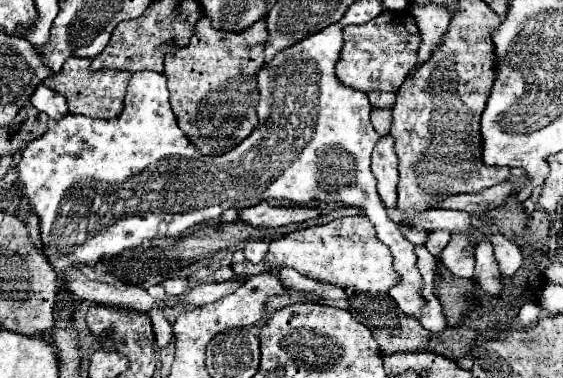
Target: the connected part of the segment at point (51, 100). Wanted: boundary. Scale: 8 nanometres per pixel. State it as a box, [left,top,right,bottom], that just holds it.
[30,86,68,118]

